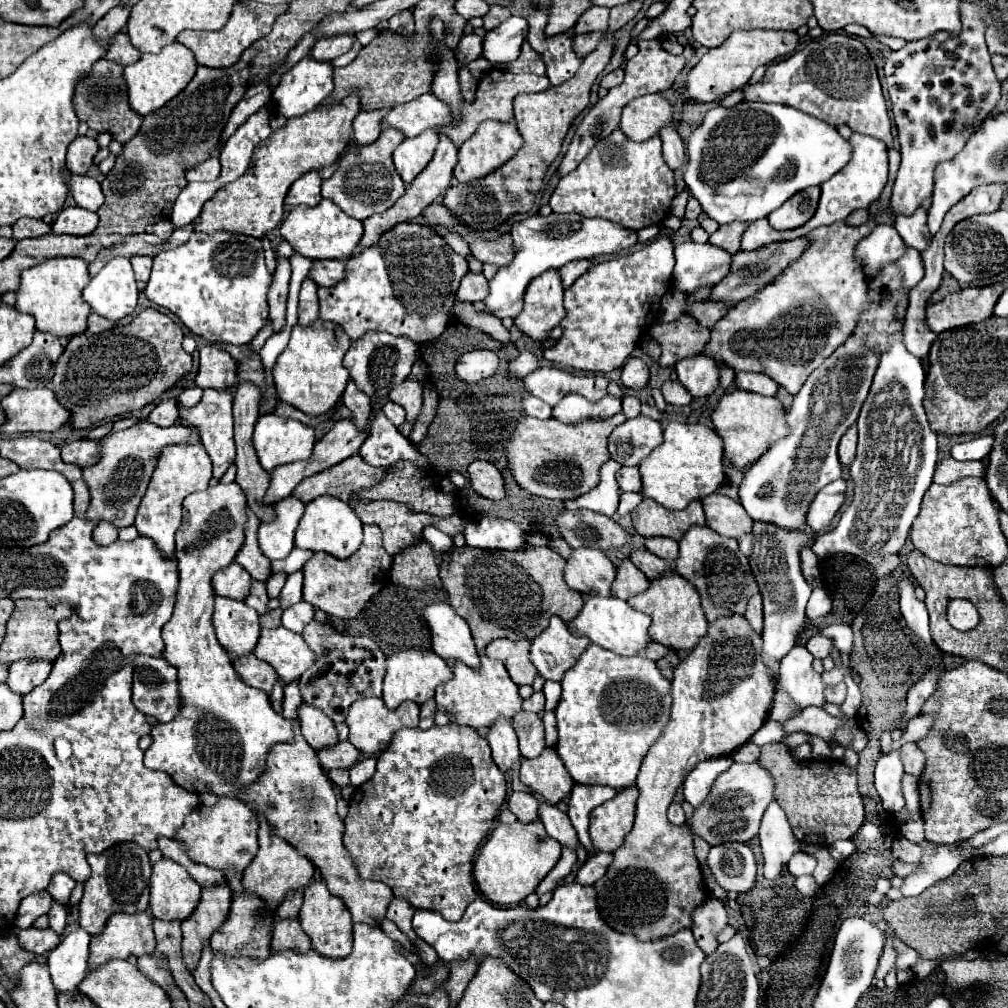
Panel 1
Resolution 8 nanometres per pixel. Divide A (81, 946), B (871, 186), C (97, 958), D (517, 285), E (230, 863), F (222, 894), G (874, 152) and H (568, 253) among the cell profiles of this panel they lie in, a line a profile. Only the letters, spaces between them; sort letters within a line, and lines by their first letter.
A
B G
C
D H
E
F

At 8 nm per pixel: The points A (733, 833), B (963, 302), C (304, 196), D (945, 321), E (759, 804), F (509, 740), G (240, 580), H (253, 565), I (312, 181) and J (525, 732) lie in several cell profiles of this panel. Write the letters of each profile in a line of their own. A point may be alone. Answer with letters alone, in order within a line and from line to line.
A E
B D
C I
F
G
H
J

